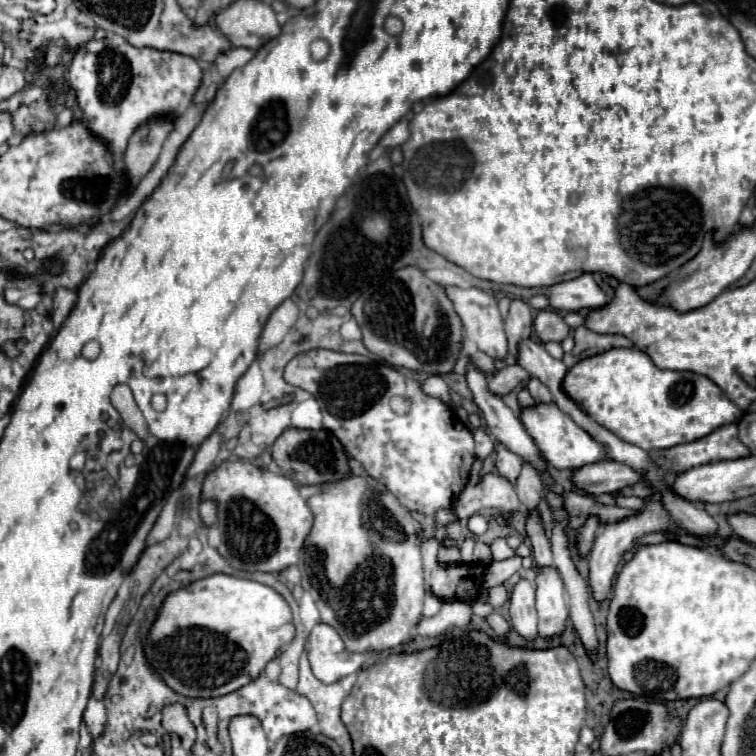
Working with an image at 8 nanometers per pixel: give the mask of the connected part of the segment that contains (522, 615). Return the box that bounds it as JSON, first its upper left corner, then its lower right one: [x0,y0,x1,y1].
[510,579,538,639]

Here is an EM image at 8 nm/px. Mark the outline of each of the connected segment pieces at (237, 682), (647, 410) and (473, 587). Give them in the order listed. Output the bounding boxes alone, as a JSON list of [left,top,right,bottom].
[[142,575,294,697],[562,347,742,451],[422,539,482,599]]

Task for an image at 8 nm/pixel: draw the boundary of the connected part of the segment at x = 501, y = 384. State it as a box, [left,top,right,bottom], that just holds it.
[488,365,530,395]

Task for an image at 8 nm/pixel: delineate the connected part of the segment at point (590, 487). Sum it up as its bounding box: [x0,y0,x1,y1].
[572,459,642,495]

